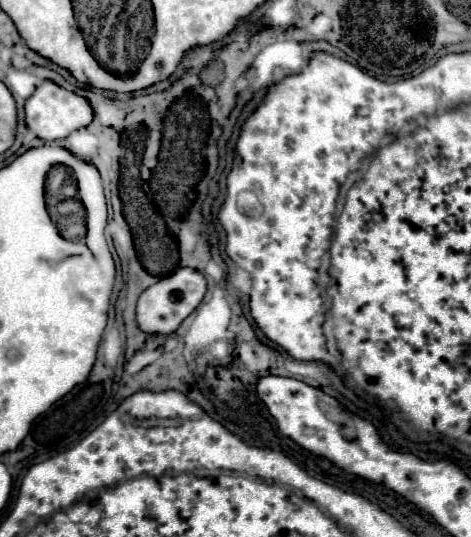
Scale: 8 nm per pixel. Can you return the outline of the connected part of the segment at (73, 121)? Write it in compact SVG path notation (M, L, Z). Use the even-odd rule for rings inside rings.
M46 80L42 82L36 92L26 100L24 104L24 114L26 114L26 126L28 130L32 130L38 138L52 142L52 140L60 140L66 138L68 134L72 134L78 128L84 128L92 122L92 108L88 104L86 98L76 96L74 92L60 88L58 84Z

